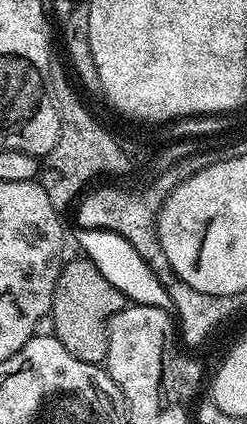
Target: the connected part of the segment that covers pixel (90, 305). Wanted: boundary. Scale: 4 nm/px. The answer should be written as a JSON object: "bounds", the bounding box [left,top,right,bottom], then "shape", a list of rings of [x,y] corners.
{"bounds":[49,257,127,364],"shape":[[[87,257],[67,258],[60,269],[54,303],[50,306],[49,315],[54,319],[53,336],[64,345],[64,349],[68,349],[68,353],[72,353],[72,357],[85,363],[101,364],[108,349],[106,322],[127,306],[126,295],[100,273],[92,260]]]}

